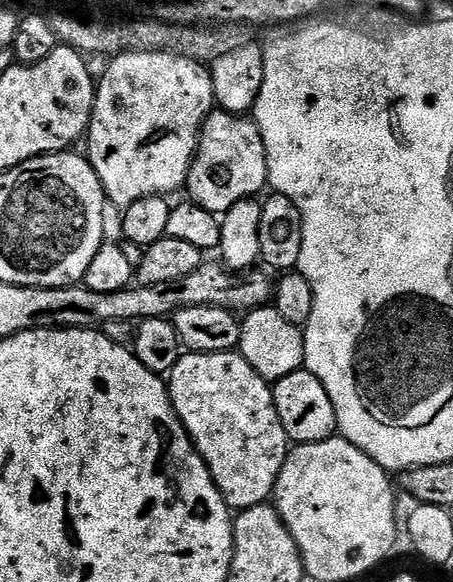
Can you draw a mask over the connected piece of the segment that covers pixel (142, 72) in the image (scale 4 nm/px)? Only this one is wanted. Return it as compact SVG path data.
M132 50L124 51L114 56L110 60L109 66L105 69L105 74L99 77L95 85L93 94L93 114L89 120L87 130L87 142L89 141L89 150L87 156L93 170L99 175L101 186L105 189L105 196L110 206L118 205L124 207L135 203L144 197L160 197L170 195L178 188L184 186L185 179L189 174L189 167L193 162L194 155L197 154L197 139L201 135L201 124L205 122L205 116L214 112L215 102L213 99L213 78L210 70L200 61L193 61L191 58L185 58L179 54L161 52L159 50Z

